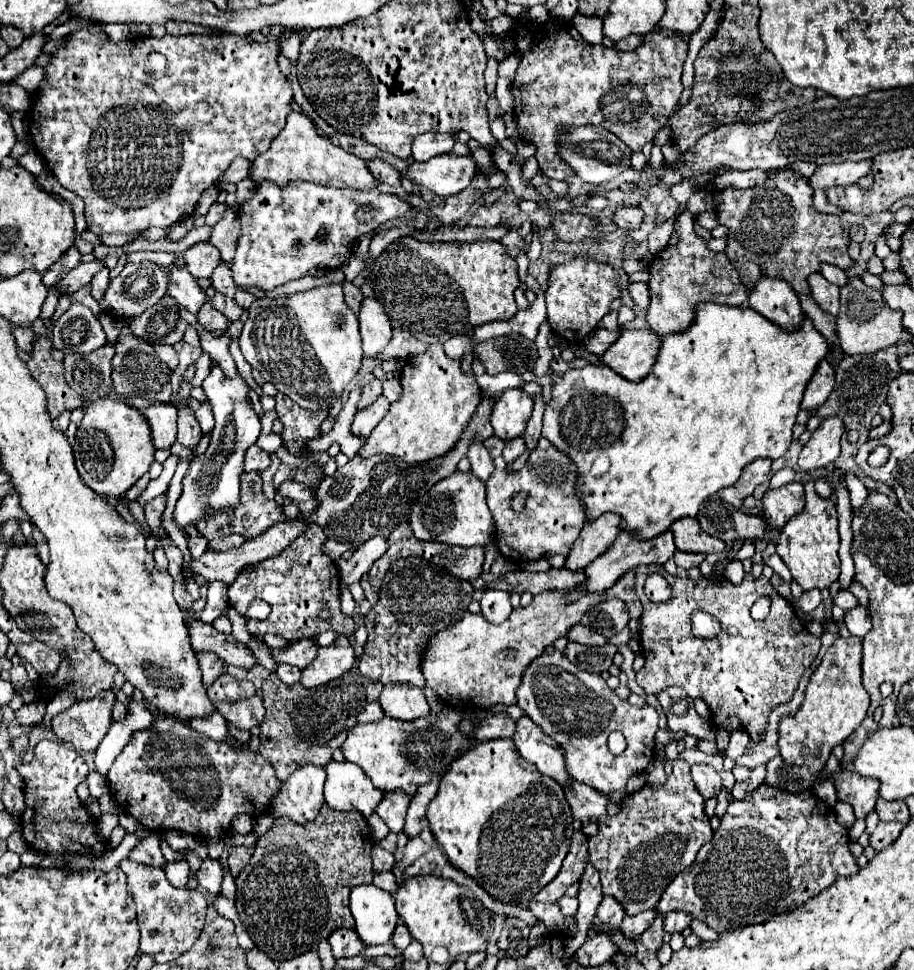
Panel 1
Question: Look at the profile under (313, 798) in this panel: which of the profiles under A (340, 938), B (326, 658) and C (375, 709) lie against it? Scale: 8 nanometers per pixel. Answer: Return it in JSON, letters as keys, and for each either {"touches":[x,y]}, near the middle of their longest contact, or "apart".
{"A":"apart","B":"apart","C":"apart"}

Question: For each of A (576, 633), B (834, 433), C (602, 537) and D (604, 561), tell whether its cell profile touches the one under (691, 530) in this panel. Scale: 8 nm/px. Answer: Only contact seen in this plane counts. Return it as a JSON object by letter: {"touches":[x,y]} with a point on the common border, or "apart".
{"A":"apart","B":"apart","C":"apart","D":{"touches":[673,539]}}

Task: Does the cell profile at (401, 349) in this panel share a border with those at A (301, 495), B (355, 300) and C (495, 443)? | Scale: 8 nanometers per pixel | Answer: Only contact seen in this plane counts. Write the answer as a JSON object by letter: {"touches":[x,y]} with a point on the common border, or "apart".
{"A":"apart","B":"apart","C":"apart"}

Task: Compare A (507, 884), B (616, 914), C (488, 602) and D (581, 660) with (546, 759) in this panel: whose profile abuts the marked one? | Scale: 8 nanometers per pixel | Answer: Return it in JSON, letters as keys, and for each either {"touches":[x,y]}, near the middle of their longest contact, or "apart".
{"A":{"touches":[535,765]},"B":"apart","C":"apart","D":"apart"}

